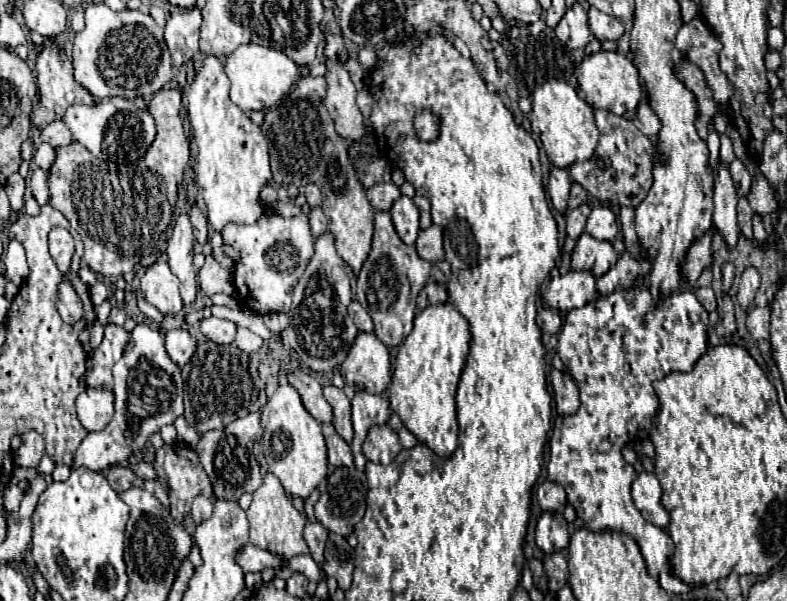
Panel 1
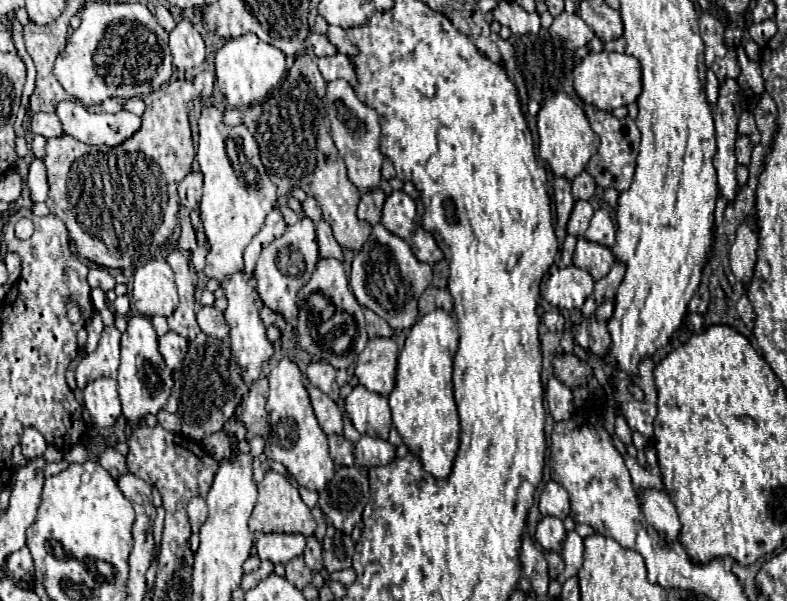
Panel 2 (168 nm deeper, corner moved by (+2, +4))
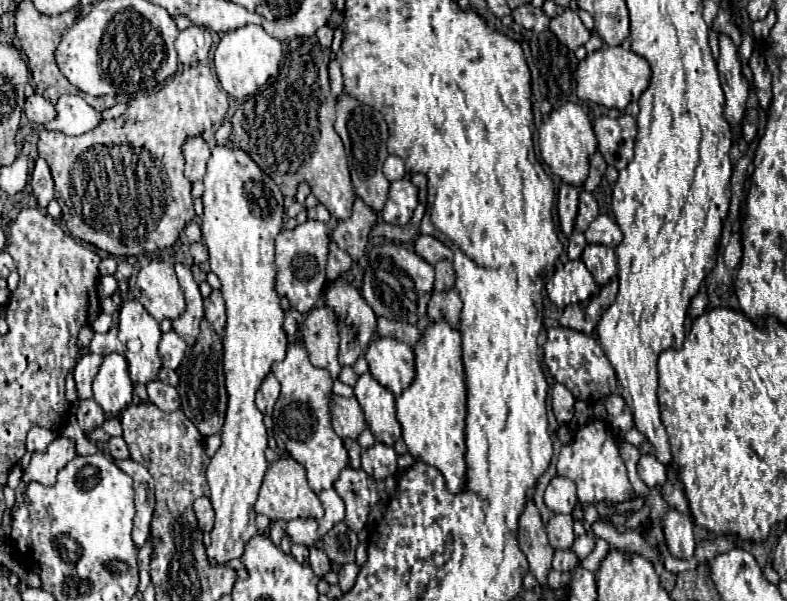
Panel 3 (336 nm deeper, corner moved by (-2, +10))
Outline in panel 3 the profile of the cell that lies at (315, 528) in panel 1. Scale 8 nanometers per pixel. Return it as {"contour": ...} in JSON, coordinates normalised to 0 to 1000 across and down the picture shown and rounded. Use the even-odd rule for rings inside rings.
{"contour":[[[394,912],[394,945],[396,945],[396,952],[402,958],[409,958],[409,955],[419,952],[417,925],[409,915],[404,915],[404,912]]]}

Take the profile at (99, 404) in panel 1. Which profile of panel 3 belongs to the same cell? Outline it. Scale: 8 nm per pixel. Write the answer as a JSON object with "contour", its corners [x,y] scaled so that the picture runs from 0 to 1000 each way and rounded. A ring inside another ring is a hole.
{"contour":[[[137,589],[117,636],[119,666],[130,682],[147,696],[168,669],[168,636],[163,626],[163,606],[155,589]]]}

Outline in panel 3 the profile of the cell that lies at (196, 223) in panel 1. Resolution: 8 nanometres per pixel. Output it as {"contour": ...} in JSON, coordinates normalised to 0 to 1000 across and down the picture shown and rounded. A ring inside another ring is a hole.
{"contour":[[[257,226],[241,230],[234,240],[234,263],[236,263],[236,286],[234,286],[234,293],[241,303],[257,300],[259,296],[259,286],[262,286],[262,270],[267,263],[267,246],[257,233]]]}

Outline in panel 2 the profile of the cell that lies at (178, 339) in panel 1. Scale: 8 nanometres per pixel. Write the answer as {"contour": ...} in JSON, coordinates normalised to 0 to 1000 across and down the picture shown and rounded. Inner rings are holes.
{"contour":[[[211,552],[203,566],[201,566],[201,579],[203,579],[203,589],[211,602],[211,609],[216,616],[226,612],[236,592],[236,582],[239,582],[239,569],[226,559],[224,552]]]}

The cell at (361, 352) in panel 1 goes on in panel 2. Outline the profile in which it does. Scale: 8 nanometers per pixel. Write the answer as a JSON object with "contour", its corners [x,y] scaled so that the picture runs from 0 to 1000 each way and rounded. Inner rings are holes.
{"contour":[[[473,562],[455,592],[450,619],[460,642],[493,659],[503,639],[503,599],[506,572],[498,562]]]}

